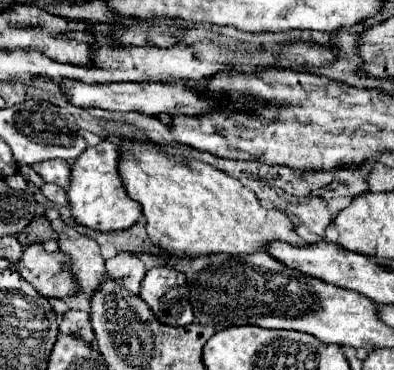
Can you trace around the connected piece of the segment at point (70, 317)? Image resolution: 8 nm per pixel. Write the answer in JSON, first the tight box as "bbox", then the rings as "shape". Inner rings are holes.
{"bbox":[59,310,93,342],"shape":[[[79,310],[67,312],[63,318],[59,318],[59,330],[61,334],[79,334],[81,338],[93,342],[93,328],[87,312],[79,312]]]}

